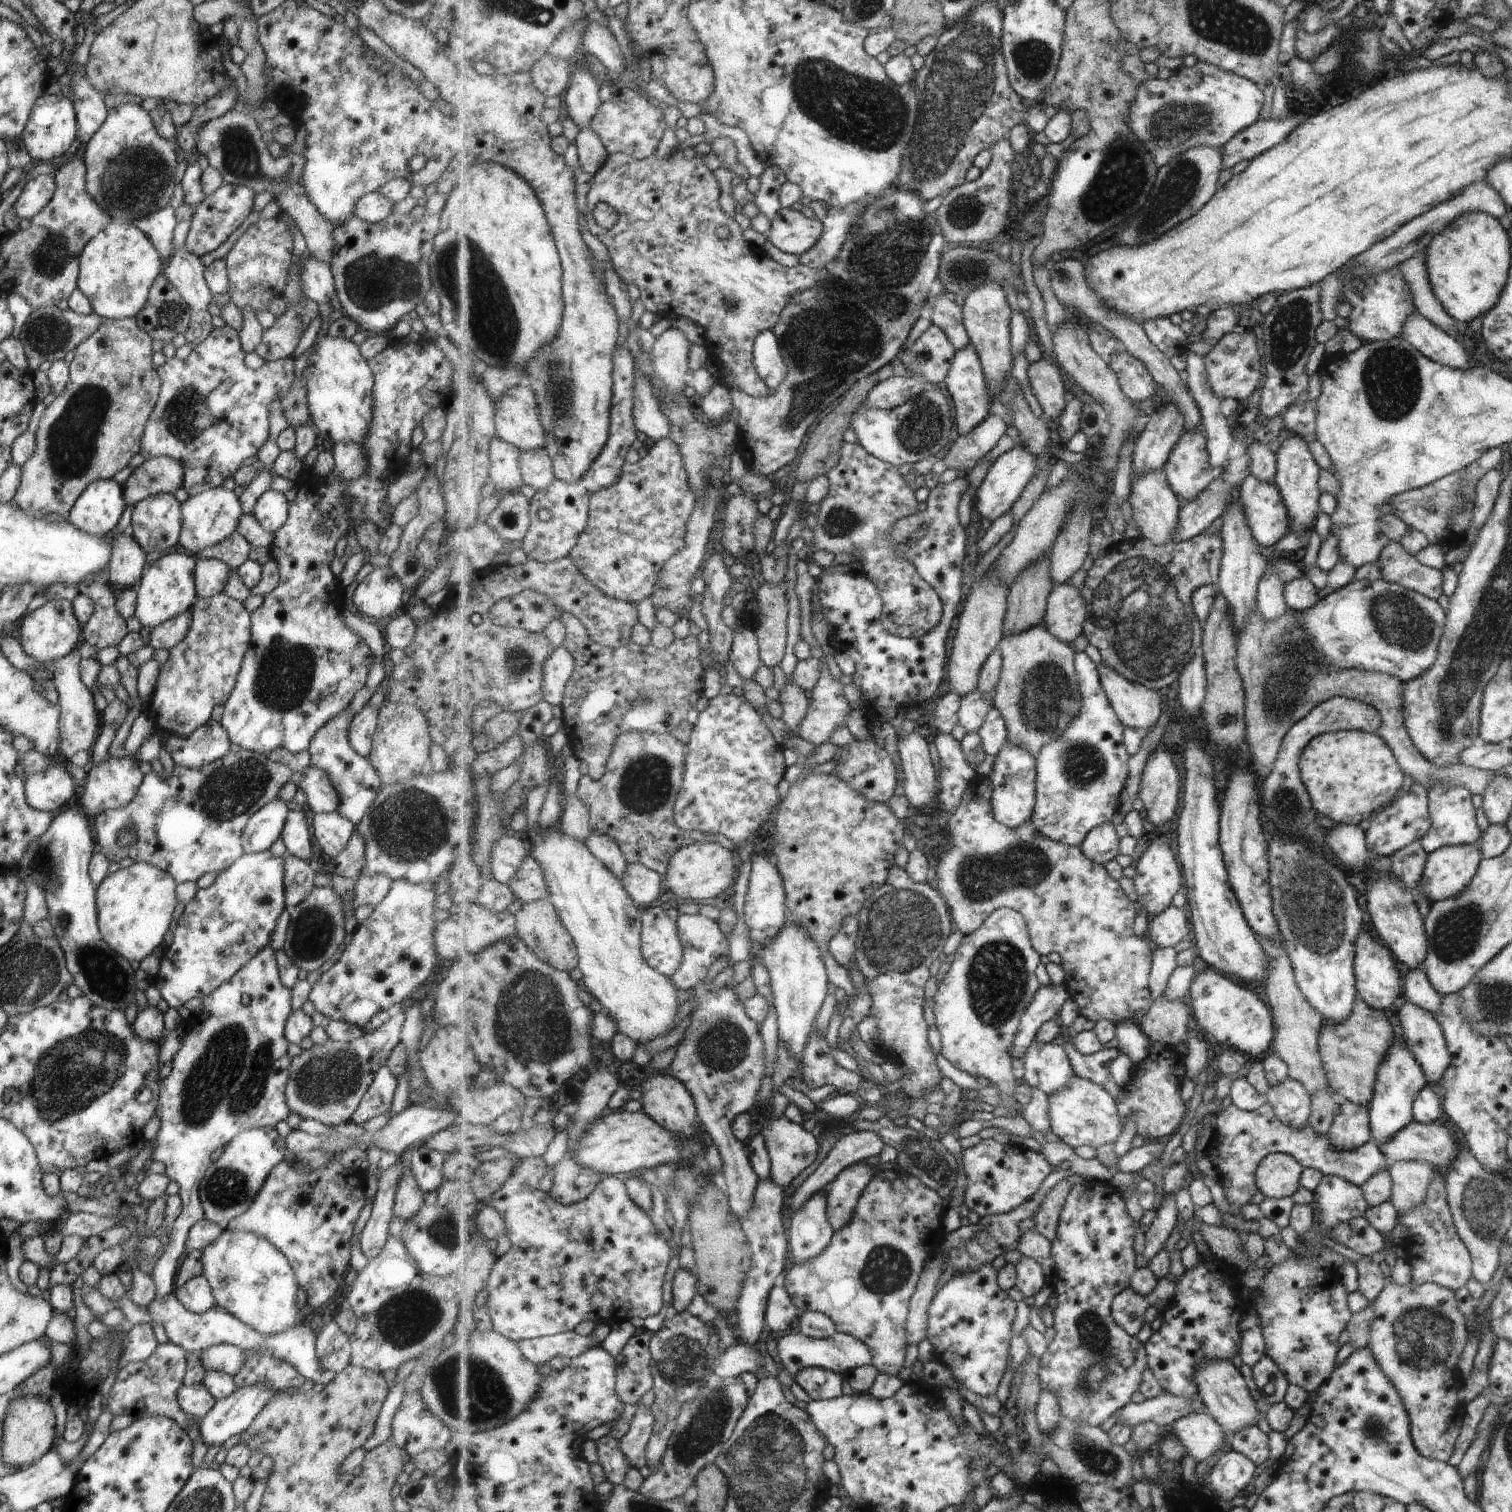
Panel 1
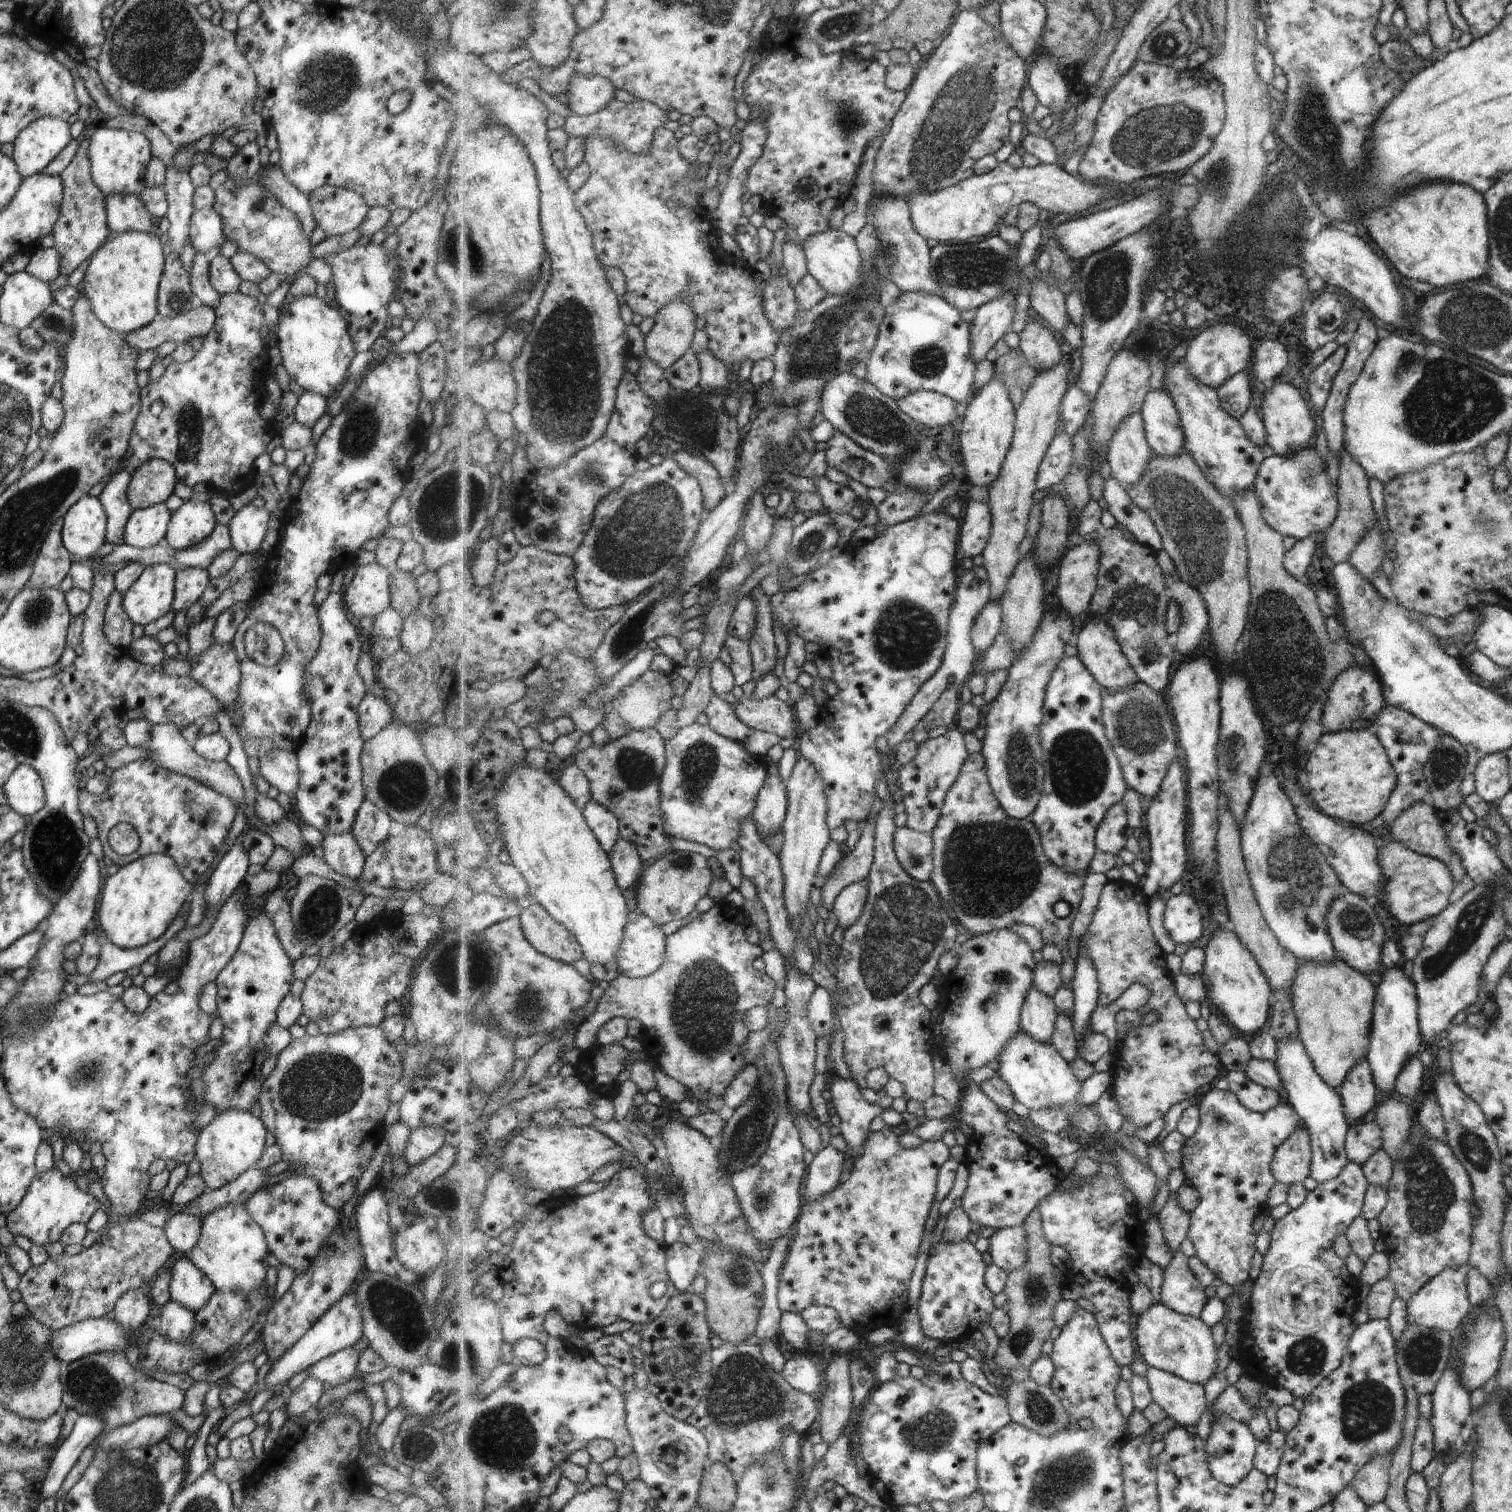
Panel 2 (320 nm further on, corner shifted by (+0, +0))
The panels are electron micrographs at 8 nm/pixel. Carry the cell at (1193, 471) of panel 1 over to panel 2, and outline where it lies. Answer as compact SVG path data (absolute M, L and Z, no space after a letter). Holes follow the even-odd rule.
M1167 390L1149 391L1139 413L1144 418L1148 443L1155 454L1176 457L1187 451L1180 412Z

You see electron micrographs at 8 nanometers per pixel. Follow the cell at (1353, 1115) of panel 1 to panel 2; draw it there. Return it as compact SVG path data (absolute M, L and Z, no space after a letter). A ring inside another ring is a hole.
M1361 1057L1346 1072L1340 1084L1339 1098L1343 1106L1343 1113L1347 1121L1354 1122L1359 1117L1369 1112L1375 1104L1377 1089L1365 1057Z

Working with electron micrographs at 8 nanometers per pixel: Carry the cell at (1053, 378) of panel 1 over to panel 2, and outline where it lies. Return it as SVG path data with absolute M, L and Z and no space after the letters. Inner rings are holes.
M1026 318L1026 321L1026 327L1019 334L1019 347L1029 364L1038 373L1042 373L1061 363L1063 352L1061 352L1057 338L1047 327L1034 319Z

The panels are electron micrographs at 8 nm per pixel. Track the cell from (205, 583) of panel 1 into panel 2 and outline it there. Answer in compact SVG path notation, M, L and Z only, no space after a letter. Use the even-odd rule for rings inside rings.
M183 567L175 571L173 598L170 608L176 613L186 610L198 600L210 584L210 576L201 567Z

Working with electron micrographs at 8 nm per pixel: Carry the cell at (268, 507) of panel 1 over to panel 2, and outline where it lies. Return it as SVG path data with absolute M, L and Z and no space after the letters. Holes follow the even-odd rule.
M249 503L235 511L227 524L230 548L234 548L239 554L255 553L259 550L269 516L263 506L256 507Z

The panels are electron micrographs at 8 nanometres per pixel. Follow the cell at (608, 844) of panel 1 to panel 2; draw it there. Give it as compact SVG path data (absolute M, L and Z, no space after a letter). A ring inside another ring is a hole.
M594 800L589 801L582 811L585 820L588 820L588 825L597 836L597 840L600 840L603 848L609 854L614 849L617 839L621 837L620 820L617 820L617 817L608 808Z

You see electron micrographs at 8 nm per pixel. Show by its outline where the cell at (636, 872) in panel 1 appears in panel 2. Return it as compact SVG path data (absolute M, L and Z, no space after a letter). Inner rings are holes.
M620 837L609 855L616 874L616 881L622 889L631 888L640 879L640 874L646 865L642 861L637 847Z

